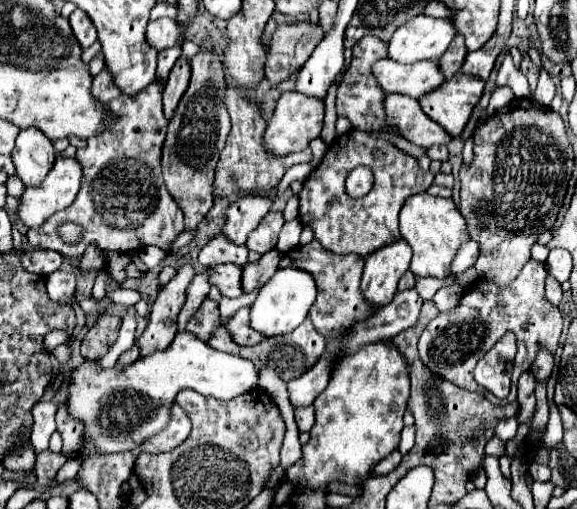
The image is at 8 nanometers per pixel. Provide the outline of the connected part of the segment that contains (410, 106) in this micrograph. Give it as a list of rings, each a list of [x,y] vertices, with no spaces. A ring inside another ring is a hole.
[[[388,95],[386,97],[386,121],[396,125],[400,135],[414,145],[432,147],[432,145],[448,145],[452,135],[442,131],[438,123],[434,123],[428,115],[424,115],[418,99],[410,99],[410,95]]]

